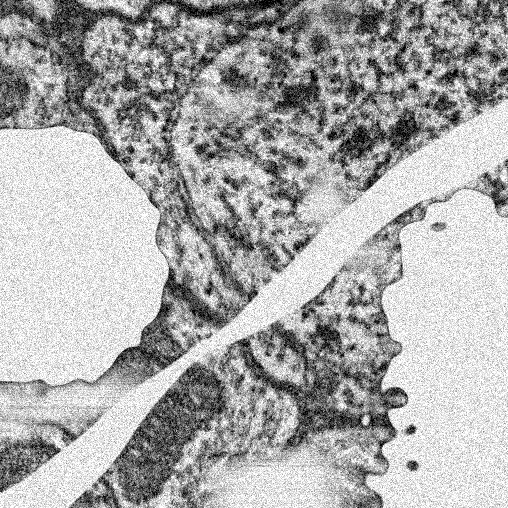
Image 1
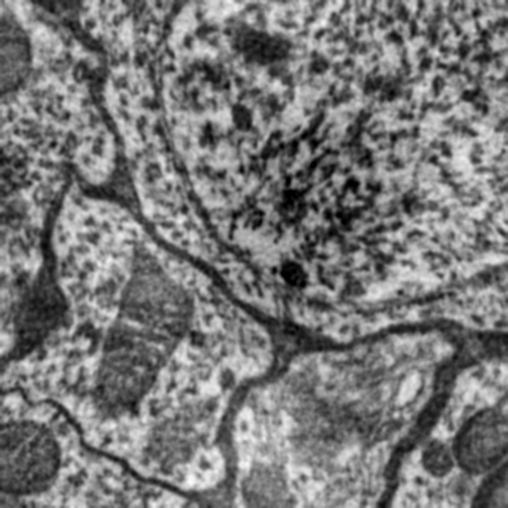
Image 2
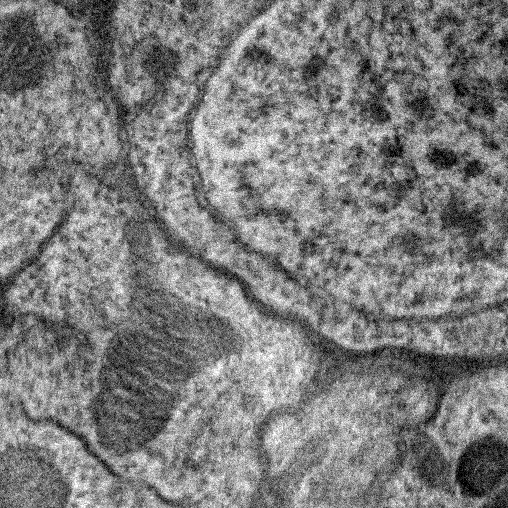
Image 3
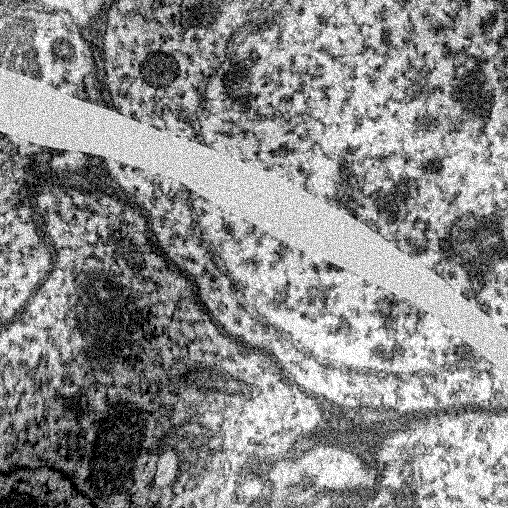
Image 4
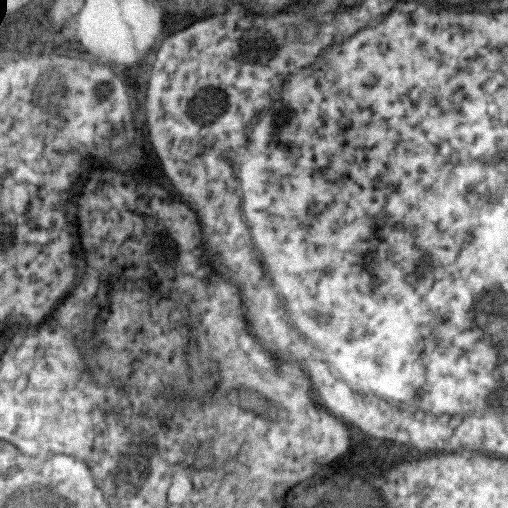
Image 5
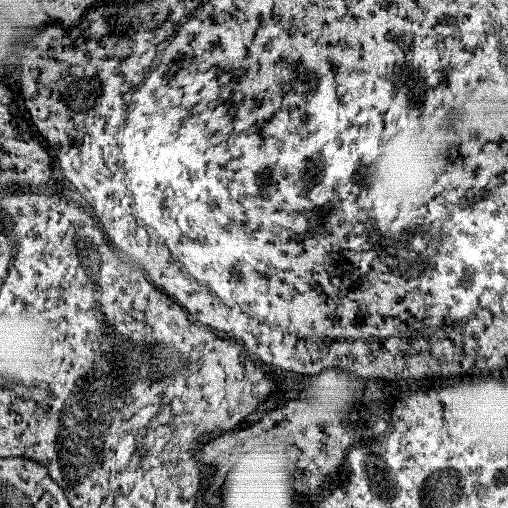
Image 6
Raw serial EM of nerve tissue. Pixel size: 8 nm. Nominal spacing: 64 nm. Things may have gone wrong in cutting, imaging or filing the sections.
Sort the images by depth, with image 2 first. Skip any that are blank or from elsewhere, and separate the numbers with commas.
2, 1, 3, 6, 4, 5

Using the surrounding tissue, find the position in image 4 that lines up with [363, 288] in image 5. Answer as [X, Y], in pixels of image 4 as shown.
[318, 264]

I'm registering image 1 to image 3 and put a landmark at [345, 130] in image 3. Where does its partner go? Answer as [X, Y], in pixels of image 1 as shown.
[322, 167]

